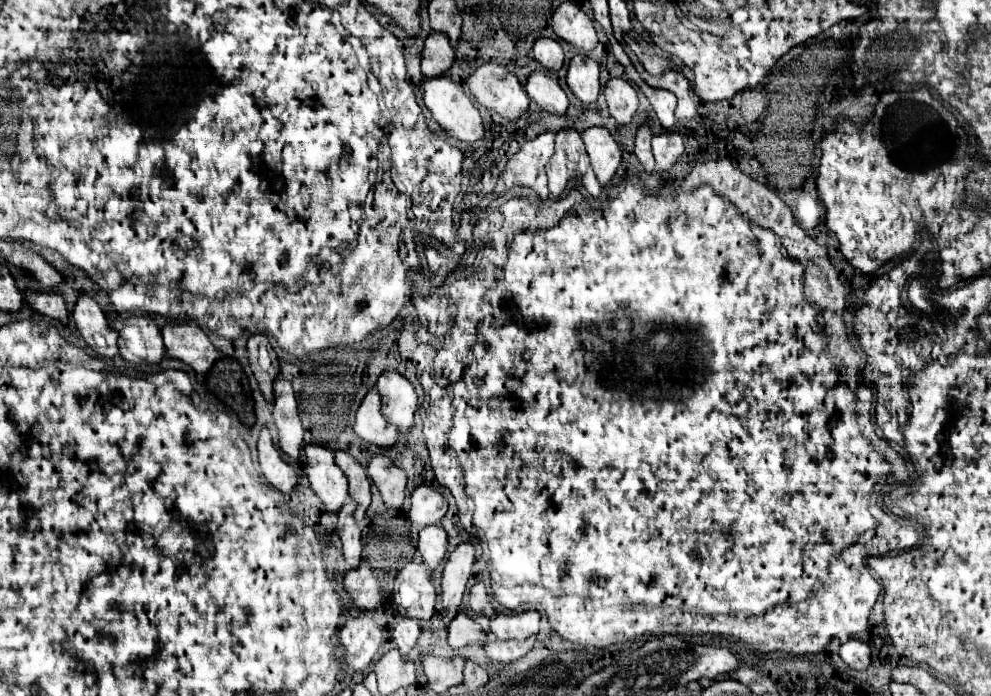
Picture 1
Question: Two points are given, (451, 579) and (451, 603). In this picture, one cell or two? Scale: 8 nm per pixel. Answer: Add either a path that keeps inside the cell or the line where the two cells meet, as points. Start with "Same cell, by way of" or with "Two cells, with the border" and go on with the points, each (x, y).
Same cell, by way of (451, 591)

